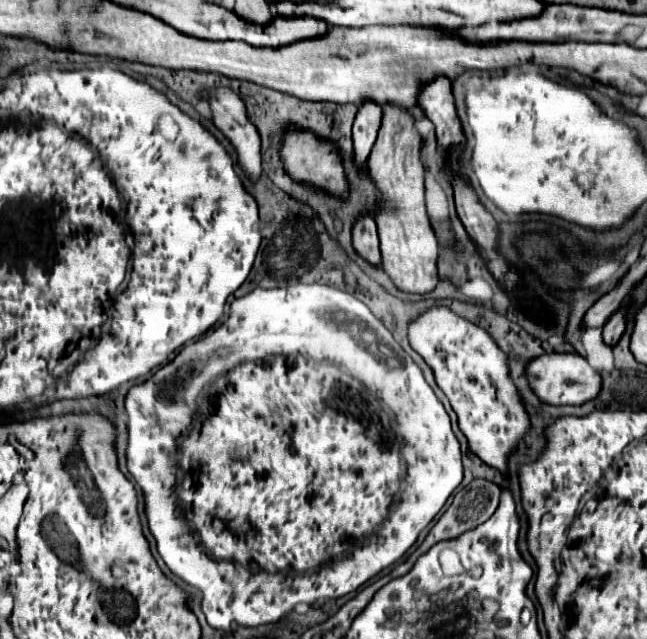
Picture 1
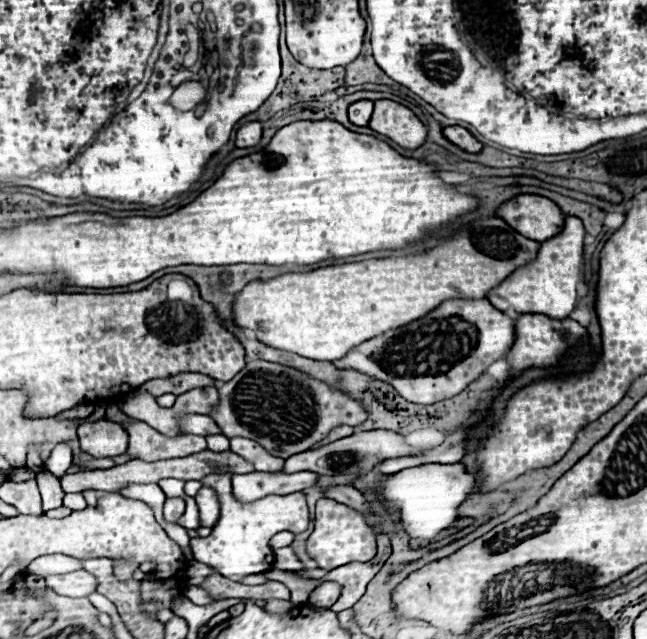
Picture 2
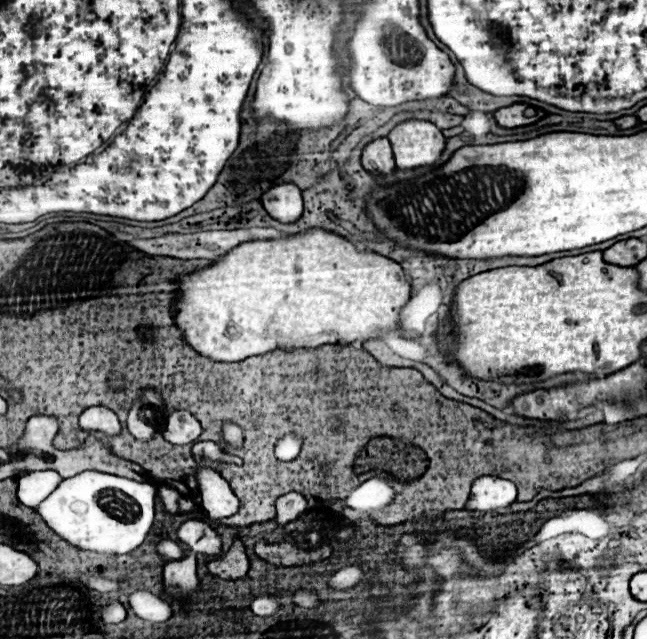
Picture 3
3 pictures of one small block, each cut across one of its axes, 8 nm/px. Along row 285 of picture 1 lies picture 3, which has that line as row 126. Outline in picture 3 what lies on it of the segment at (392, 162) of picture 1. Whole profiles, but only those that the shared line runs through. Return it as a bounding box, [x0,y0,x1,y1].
[388,120,446,168]

